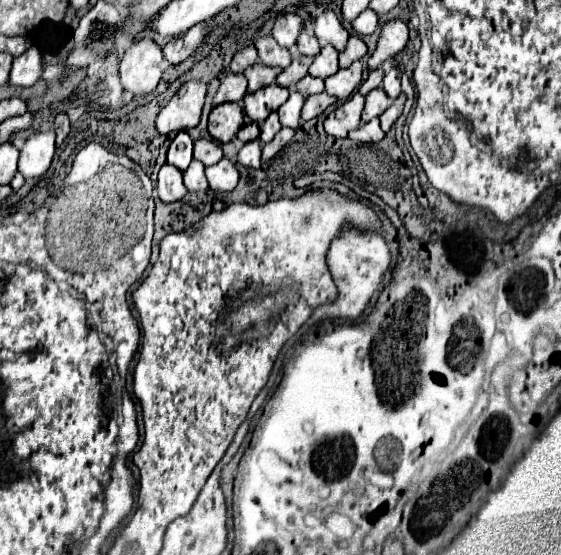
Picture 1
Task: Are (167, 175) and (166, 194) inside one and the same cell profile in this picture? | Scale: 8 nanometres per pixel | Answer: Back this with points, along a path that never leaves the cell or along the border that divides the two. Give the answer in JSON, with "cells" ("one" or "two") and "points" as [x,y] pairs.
{"cells":"one","points":[[162,182]]}

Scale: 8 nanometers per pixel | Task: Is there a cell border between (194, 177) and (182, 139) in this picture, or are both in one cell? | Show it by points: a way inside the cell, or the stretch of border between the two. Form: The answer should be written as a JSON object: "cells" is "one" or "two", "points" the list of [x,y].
{"cells":"two","points":[[183,173],[190,167],[190,164],[192,163],[193,159]]}

